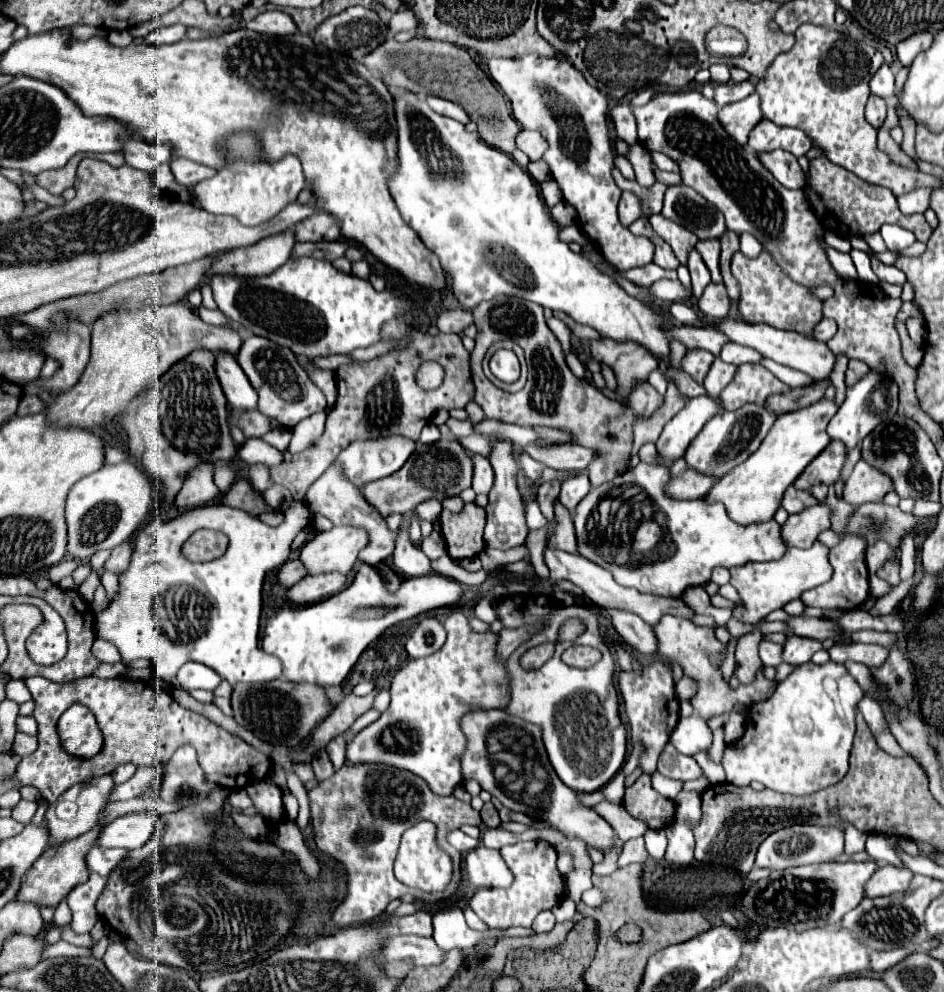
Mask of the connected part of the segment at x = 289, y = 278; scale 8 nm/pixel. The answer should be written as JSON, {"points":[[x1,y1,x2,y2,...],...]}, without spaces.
{"points":[[314,258,288,260,272,274,260,278,240,280,230,276,216,276,214,280,210,280,210,286,214,290,214,300,218,308,224,312,228,320,240,324,244,330,256,336,264,336,276,340,276,344,288,346,296,356,302,358,304,356,316,358,326,354,350,354,356,348,366,348,380,340,380,328,386,320,402,316,402,312,410,308,410,302,404,302,386,290,376,292,370,280,362,280,354,274,340,272,330,262]]}

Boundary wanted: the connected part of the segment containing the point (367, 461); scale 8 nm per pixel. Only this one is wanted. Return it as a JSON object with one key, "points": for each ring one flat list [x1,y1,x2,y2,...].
{"points":[[404,436,356,440,338,456,338,462,342,464,348,480,354,486,362,486,400,470,414,452,414,446,416,442]]}

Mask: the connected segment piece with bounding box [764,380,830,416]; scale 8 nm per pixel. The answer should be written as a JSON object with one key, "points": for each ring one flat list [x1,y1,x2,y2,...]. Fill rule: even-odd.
{"points":[[828,380,824,382,816,382,808,388,796,388,796,390,790,390,786,394,778,394,778,396,770,396,766,398,764,406,774,412,776,416,778,414,786,414,786,412,794,412,794,410,800,410,800,408,806,408,814,402,818,402,822,396,824,396,824,390,828,388]]}

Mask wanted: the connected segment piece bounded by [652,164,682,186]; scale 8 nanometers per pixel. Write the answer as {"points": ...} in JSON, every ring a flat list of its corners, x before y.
{"points":[[652,164,652,170,654,170,654,178,656,178,656,182,662,182,662,184,666,184,666,186,672,186,672,184,680,184,680,182,682,182,680,174,664,172,664,170,656,168,656,164]]}

